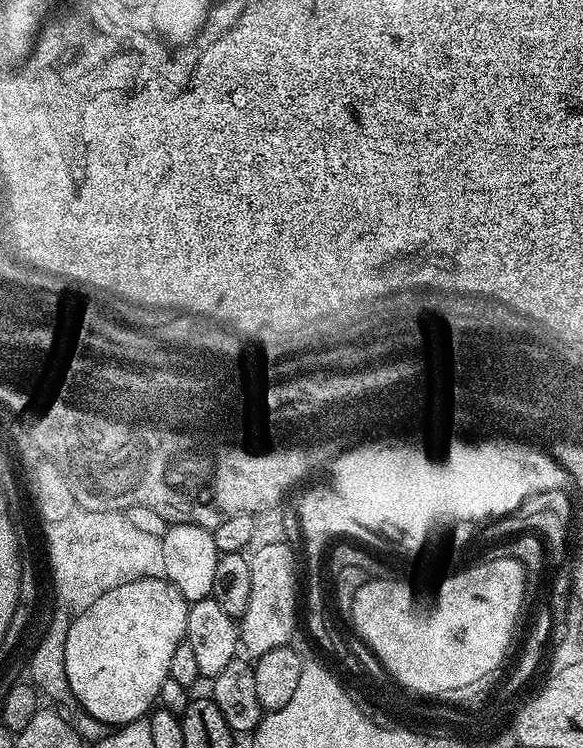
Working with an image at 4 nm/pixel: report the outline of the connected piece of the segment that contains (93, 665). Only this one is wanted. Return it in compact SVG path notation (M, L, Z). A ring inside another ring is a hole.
M148 576L143 580L127 582L126 585L118 586L117 589L106 591L106 594L98 598L93 605L81 611L75 617L77 620L69 623L66 634L66 682L70 682L70 690L74 694L77 705L81 709L84 707L94 719L101 720L104 724L112 724L111 726L133 724L135 720L147 717L150 709L157 703L162 684L169 677L170 658L174 658L174 650L178 650L178 646L185 643L188 606L189 601L185 600L183 594L173 584L168 583L167 579Z

